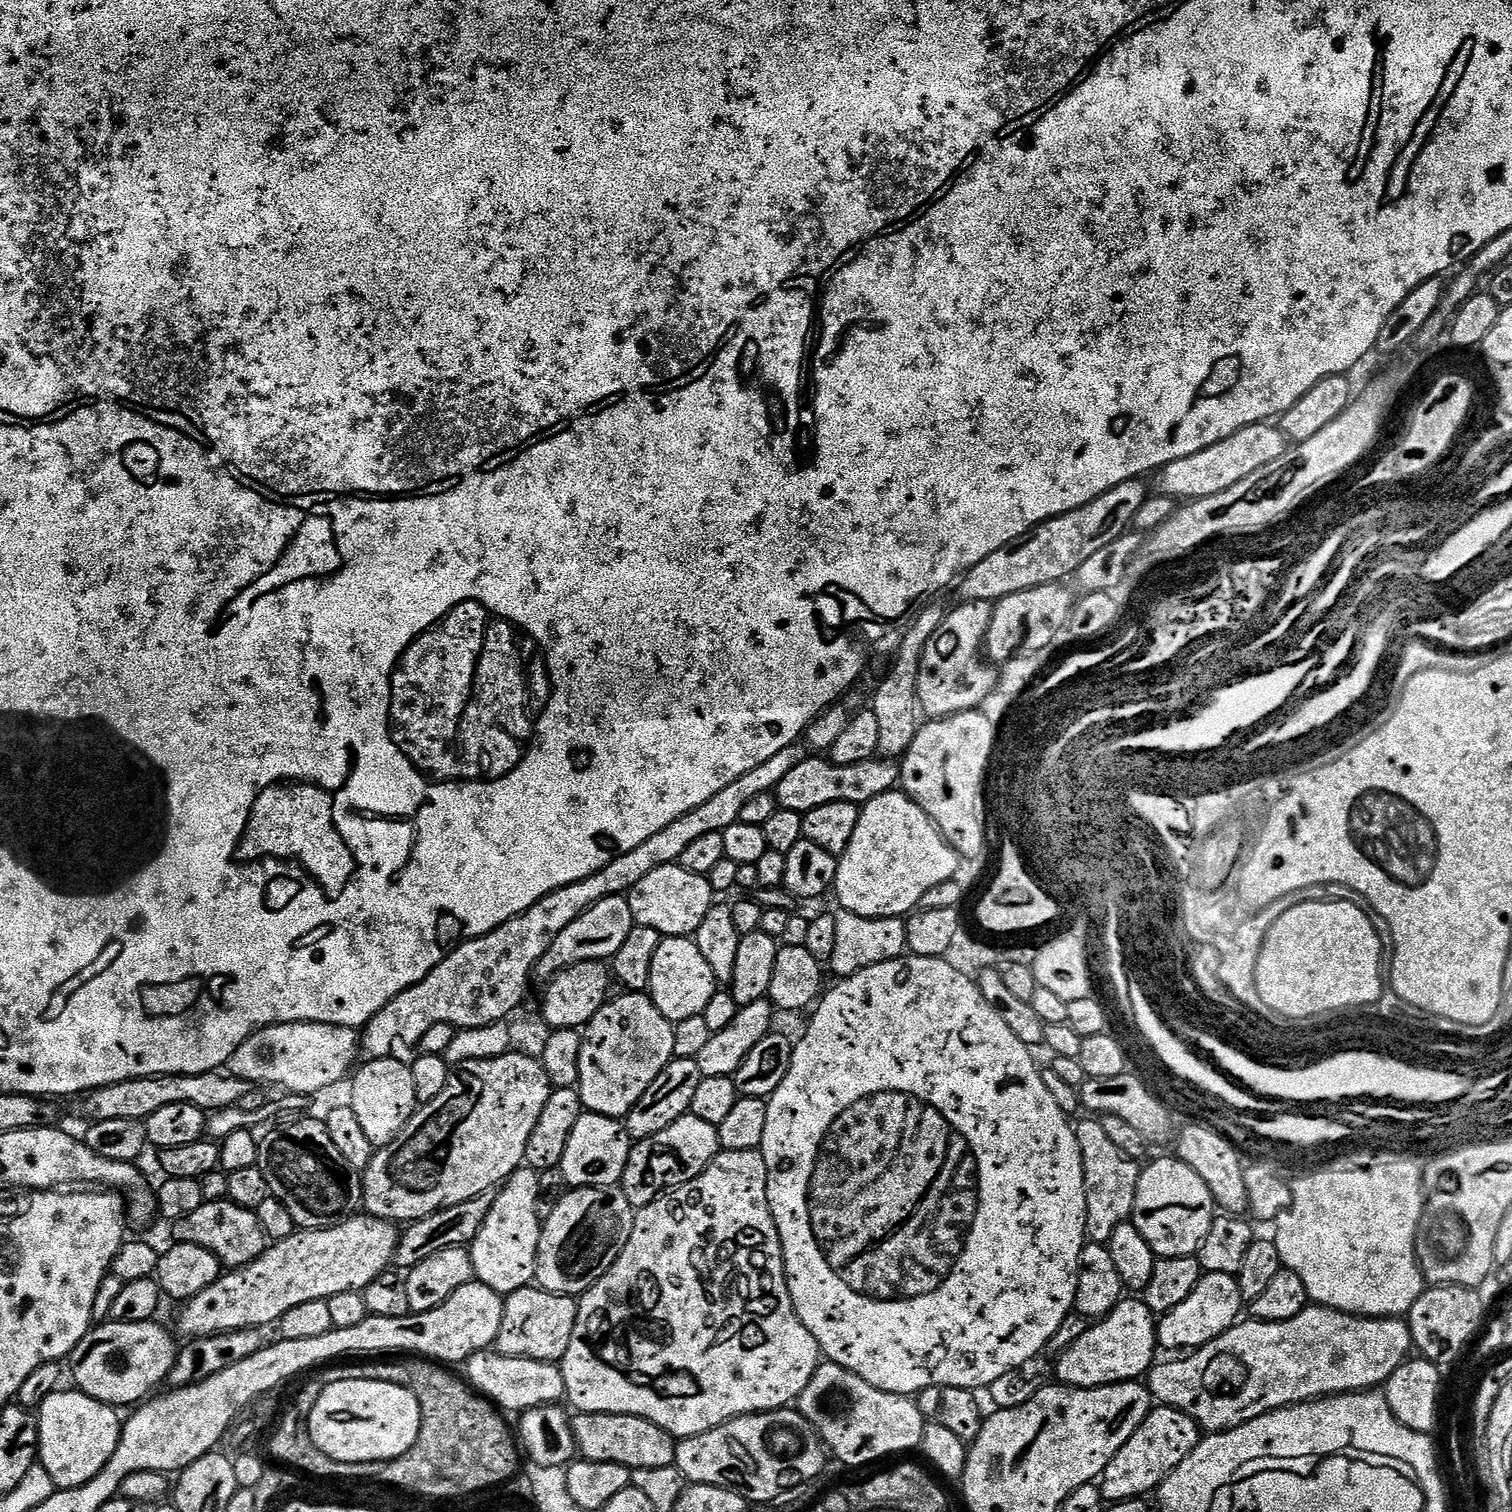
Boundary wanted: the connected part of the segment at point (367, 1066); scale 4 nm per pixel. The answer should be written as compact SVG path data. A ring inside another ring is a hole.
M396 1059L368 1060L364 1065L361 1063L351 1077L353 1080L350 1107L354 1110L354 1114L358 1114L358 1122L373 1146L390 1143L406 1126L406 1122L418 1107L411 1067Z

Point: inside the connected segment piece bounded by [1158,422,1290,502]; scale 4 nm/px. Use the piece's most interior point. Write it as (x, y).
(1215, 468)

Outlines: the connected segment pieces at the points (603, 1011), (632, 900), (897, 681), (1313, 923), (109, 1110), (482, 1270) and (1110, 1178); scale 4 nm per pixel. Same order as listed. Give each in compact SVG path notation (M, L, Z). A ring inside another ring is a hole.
M630 992L609 999L582 1032L578 1062L580 1100L589 1112L623 1118L646 1094L646 1086L674 1059L674 1025L654 1006L651 996Z
M678 862L650 870L650 874L646 874L646 878L642 878L642 882L638 882L638 886L630 889L626 895L633 925L650 926L650 930L658 930L661 938L695 937L698 926L702 926L714 903L714 893L707 876L694 874Z
M932 604L929 608L921 607L911 617L912 625L904 632L900 645L896 648L896 657L884 676L884 681L876 688L876 693L870 696L870 710L878 721L878 744L876 751L885 760L903 757L904 752L914 742L918 727L918 674L922 650L930 640L930 634L938 630L938 626L945 618L946 608L940 604Z
M1311 900L1294 906L1274 922L1265 940L1261 960L1256 963L1258 997L1276 1012L1277 1017L1285 1016L1288 1022L1311 1016L1324 1018L1329 1012L1378 1002L1386 992L1386 944L1380 940L1383 940L1382 934L1374 930L1371 915L1360 904Z
M223 1071L203 1072L202 1074L174 1074L173 1076L143 1076L133 1080L123 1080L117 1084L107 1084L105 1088L93 1088L87 1093L84 1108L89 1121L109 1120L110 1118L130 1118L146 1121L155 1111L175 1103L189 1103L205 1114L220 1112L224 1108L235 1108L246 1094L254 1090L249 1080L243 1080Z
M521 1166L504 1181L496 1192L494 1206L482 1222L482 1230L470 1245L475 1279L482 1281L490 1290L501 1294L517 1292L529 1287L536 1278L536 1259L542 1222L534 1210L534 1198L538 1198L540 1173L527 1166Z
M1099 1119L1084 1120L1081 1124L1077 1123L1075 1129L1078 1150L1082 1150L1086 1186L1086 1237L1093 1244L1107 1244L1118 1226L1129 1223L1142 1168L1137 1161L1122 1154L1114 1142L1110 1142Z

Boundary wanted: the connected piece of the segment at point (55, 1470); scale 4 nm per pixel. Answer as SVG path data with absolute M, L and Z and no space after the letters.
M71 1390L51 1392L38 1409L38 1434L40 1451L38 1463L46 1466L46 1474L54 1478L57 1489L81 1488L106 1462L120 1441L122 1416L111 1404L103 1404L90 1398L85 1392Z

